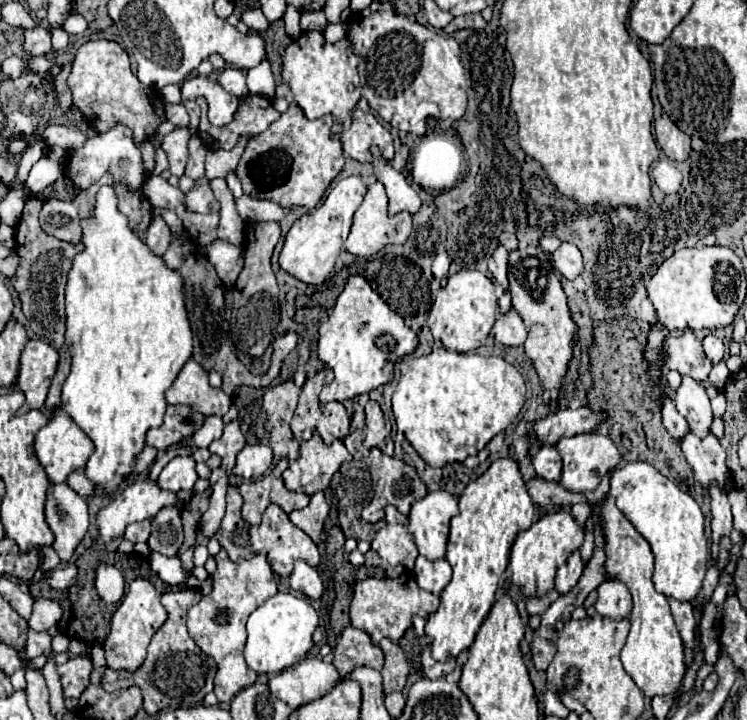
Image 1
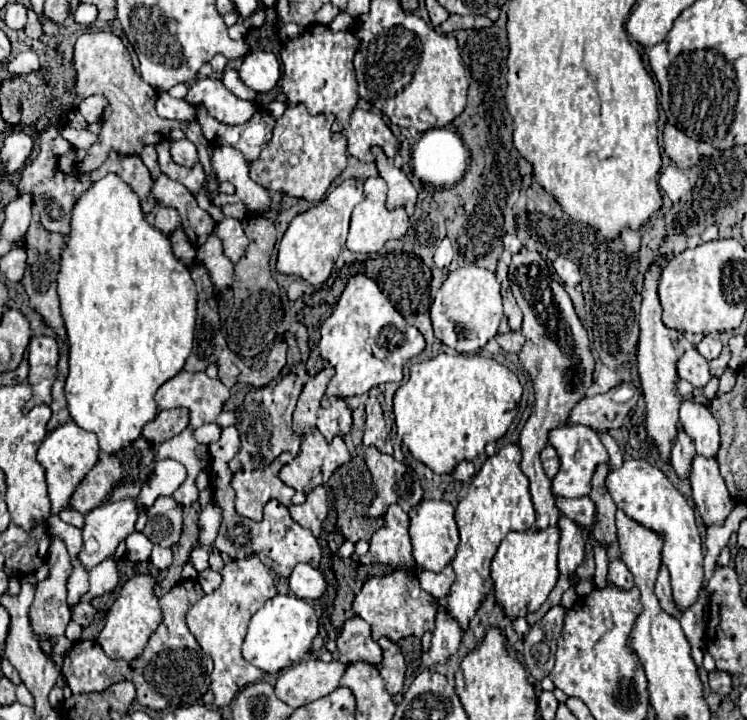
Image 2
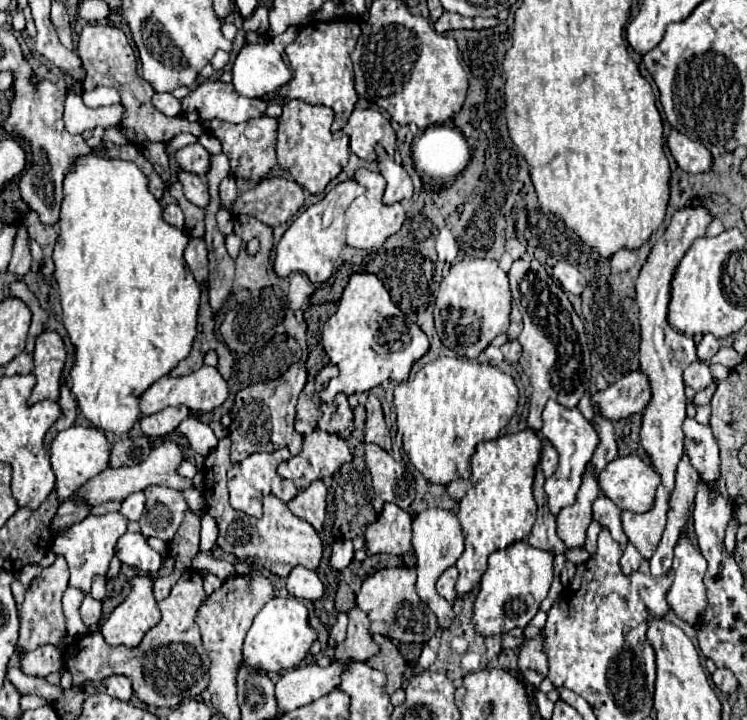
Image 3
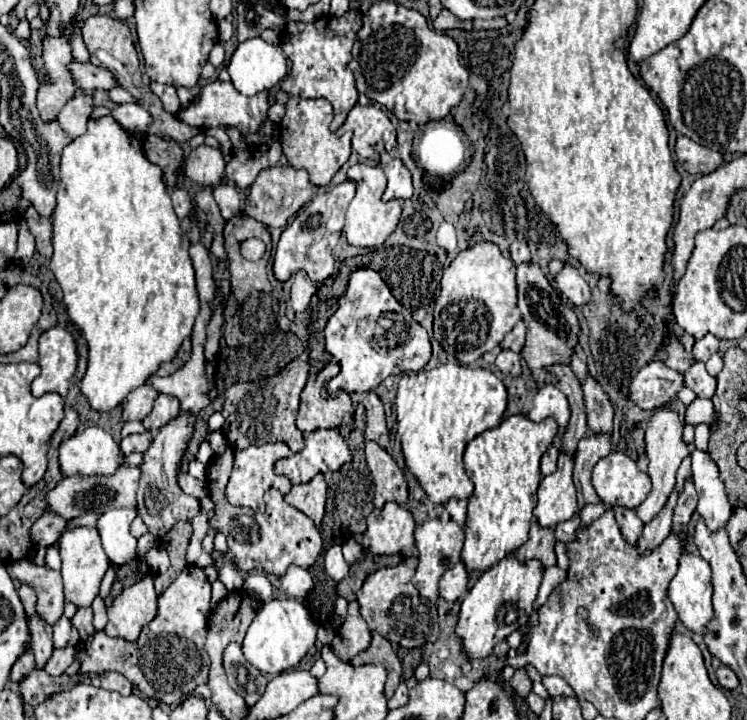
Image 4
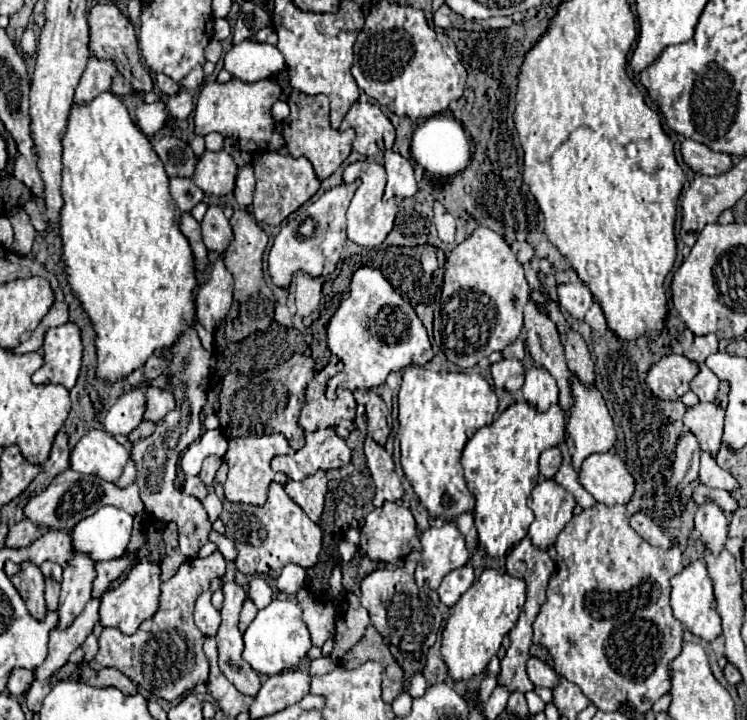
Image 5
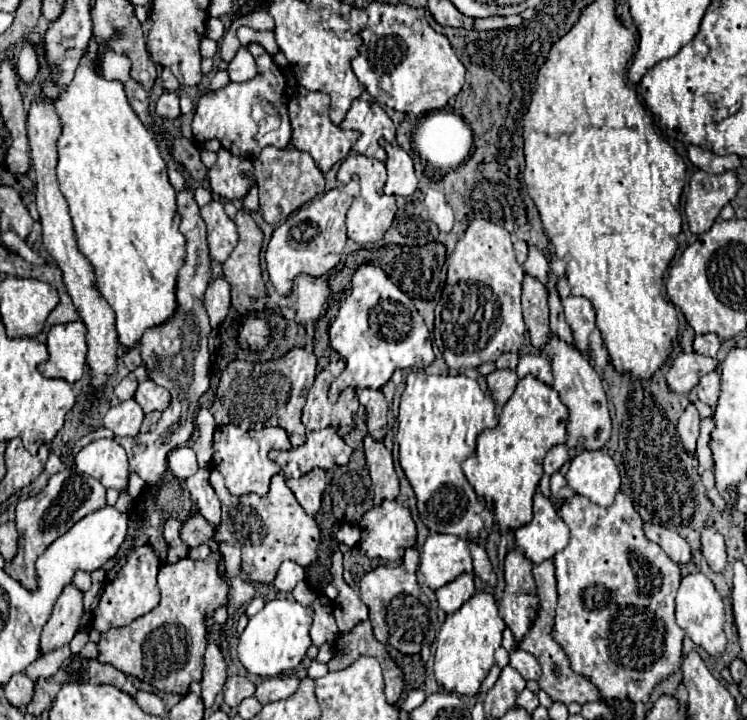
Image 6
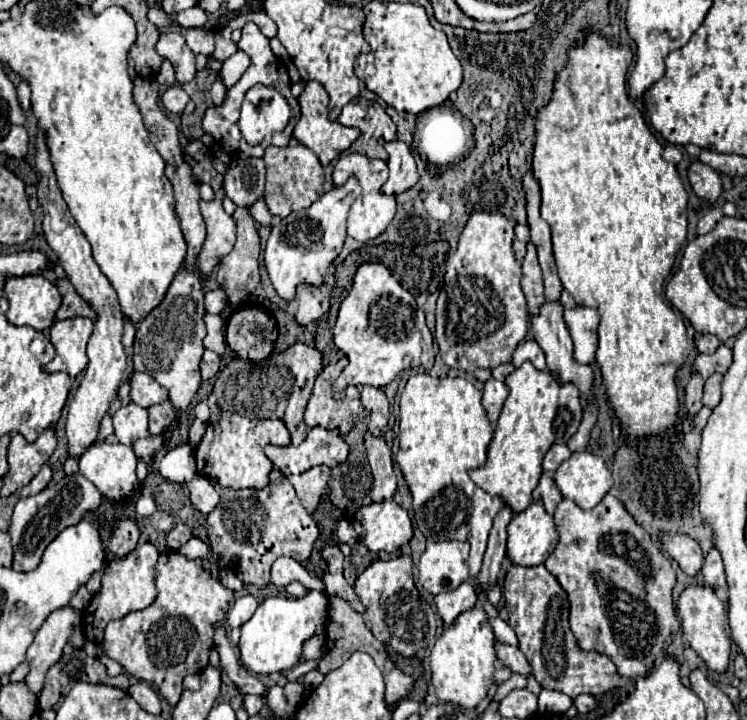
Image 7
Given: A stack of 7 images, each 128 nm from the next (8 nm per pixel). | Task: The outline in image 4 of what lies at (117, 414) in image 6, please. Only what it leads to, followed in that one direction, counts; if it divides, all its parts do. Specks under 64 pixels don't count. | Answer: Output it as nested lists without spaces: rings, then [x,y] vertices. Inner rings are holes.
[[[144,384],[136,390],[132,390],[124,402],[124,420],[142,420],[152,410],[152,404],[158,396],[158,390],[154,390],[150,384]]]

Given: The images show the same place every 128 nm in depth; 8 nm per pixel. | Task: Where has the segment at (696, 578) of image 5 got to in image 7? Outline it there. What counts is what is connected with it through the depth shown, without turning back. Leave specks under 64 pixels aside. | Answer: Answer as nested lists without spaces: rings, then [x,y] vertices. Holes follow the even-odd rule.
[[[702,584],[686,586],[686,590],[678,598],[678,618],[682,622],[684,638],[700,654],[706,666],[710,670],[724,672],[728,668],[728,656],[730,656],[730,636],[726,634],[728,614],[716,592],[712,592],[712,588]]]

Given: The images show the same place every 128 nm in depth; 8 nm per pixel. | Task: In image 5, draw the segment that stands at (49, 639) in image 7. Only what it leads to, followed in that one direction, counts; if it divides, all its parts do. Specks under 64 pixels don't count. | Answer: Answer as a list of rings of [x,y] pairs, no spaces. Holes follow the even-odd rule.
[[[72,550],[72,560],[64,566],[62,576],[62,592],[58,604],[60,624],[58,628],[66,628],[72,620],[84,610],[86,602],[92,598],[92,584],[96,580],[96,562],[84,552]]]

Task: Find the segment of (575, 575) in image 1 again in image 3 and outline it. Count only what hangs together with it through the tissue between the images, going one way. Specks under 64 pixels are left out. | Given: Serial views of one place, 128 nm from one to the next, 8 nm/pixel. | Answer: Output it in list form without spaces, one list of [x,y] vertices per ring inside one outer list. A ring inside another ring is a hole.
[[[588,466],[588,472],[584,474],[582,486],[578,490],[576,502],[572,506],[564,508],[556,518],[558,520],[558,536],[564,542],[566,550],[584,548],[586,528],[592,522],[592,500],[598,496],[598,492],[600,492],[598,482]]]

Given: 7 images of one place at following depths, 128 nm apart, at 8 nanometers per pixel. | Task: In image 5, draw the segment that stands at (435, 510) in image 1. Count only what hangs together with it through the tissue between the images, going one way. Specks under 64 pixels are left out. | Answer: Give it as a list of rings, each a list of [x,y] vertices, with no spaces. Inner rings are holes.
[[[454,524],[424,530],[420,534],[420,542],[422,558],[416,568],[416,584],[420,588],[436,590],[452,568],[460,568],[468,562],[464,536]]]

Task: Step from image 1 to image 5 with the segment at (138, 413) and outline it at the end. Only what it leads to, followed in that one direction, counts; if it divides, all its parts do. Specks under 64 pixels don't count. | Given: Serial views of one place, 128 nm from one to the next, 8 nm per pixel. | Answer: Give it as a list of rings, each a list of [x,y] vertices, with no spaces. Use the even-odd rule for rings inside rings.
[[[104,92],[100,96],[96,96],[92,102],[88,102],[86,106],[72,106],[70,118],[68,118],[68,130],[62,138],[62,198],[64,198],[64,206],[60,210],[60,240],[62,240],[62,254],[60,254],[60,262],[64,266],[64,274],[66,280],[72,288],[74,298],[80,302],[84,314],[88,316],[94,332],[96,332],[96,376],[100,380],[104,380],[106,384],[116,384],[124,378],[128,378],[134,370],[140,370],[144,366],[144,360],[148,360],[156,350],[164,350],[170,348],[190,326],[196,328],[198,338],[202,342],[202,346],[206,350],[212,352],[214,346],[214,336],[212,332],[204,330],[200,324],[196,324],[196,306],[194,306],[194,288],[196,284],[196,268],[194,268],[194,256],[190,250],[190,244],[186,240],[186,236],[180,232],[178,224],[180,224],[180,210],[174,204],[170,192],[168,192],[168,176],[164,170],[164,164],[160,162],[160,158],[154,154],[148,138],[134,126],[126,106],[112,94],[112,92]]]

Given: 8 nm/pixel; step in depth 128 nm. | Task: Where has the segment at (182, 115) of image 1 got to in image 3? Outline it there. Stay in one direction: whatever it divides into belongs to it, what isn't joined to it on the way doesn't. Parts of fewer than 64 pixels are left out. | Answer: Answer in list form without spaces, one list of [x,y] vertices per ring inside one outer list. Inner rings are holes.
[[[164,92],[164,94],[154,94],[152,104],[156,106],[156,110],[160,110],[160,112],[166,114],[166,116],[180,116],[180,114],[182,114],[180,100],[174,98],[174,96],[168,94],[168,92]]]

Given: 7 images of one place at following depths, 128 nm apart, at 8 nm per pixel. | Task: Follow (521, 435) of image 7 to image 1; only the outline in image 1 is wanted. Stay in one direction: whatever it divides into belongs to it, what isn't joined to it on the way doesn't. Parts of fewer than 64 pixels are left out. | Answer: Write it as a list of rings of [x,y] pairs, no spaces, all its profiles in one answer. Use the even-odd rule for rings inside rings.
[[[500,458],[492,462],[492,466],[476,480],[466,486],[466,490],[460,496],[460,514],[452,518],[450,522],[450,536],[446,544],[446,560],[450,562],[454,574],[450,584],[440,594],[440,606],[438,610],[426,618],[426,636],[430,638],[430,650],[432,656],[438,662],[446,662],[450,658],[458,658],[466,648],[472,646],[472,640],[476,638],[476,632],[482,624],[482,620],[488,616],[494,596],[500,584],[502,574],[508,568],[508,552],[512,550],[512,544],[516,536],[532,526],[534,518],[534,504],[526,492],[524,478],[520,476],[518,464],[508,458]]]

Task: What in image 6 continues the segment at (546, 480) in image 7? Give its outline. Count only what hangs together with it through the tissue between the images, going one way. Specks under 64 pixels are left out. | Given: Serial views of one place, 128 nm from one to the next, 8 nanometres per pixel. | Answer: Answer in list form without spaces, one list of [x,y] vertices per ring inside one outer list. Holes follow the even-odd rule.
[[[556,472],[550,478],[550,490],[552,490],[554,498],[572,498],[572,496],[576,496],[576,492],[572,492],[572,488],[568,488],[566,478],[564,478],[562,472]]]

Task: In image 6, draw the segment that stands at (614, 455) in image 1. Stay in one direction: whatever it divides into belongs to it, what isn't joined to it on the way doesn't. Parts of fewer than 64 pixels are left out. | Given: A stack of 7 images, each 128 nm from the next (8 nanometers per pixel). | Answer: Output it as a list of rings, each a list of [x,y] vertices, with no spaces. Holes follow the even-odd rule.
[[[528,354],[528,356],[520,356],[518,362],[518,376],[536,376],[536,380],[552,386],[552,368],[550,362],[546,360],[546,356],[542,354]],[[540,492],[534,494],[534,518],[530,524],[514,530],[516,544],[534,564],[552,558],[568,544],[568,526],[560,520],[558,508]]]

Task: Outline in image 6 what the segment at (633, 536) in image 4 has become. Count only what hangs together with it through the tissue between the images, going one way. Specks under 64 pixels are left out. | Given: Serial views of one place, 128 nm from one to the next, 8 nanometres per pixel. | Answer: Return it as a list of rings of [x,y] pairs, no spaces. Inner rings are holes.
[[[644,524],[644,534],[650,542],[658,544],[676,564],[688,564],[692,554],[688,542],[670,528],[664,528],[660,524]]]

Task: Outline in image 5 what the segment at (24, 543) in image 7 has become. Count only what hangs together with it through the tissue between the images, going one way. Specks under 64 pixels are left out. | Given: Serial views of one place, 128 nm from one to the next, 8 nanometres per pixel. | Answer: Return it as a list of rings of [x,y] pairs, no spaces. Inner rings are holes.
[[[68,468],[68,470],[60,472],[42,494],[30,498],[30,502],[24,508],[24,514],[28,520],[32,520],[36,524],[44,524],[50,530],[56,530],[56,528],[70,528],[70,526],[78,524],[80,520],[92,516],[92,512],[96,512],[102,506],[116,506],[120,510],[126,510],[128,514],[144,512],[142,500],[138,498],[136,484],[120,488],[116,482],[106,482],[106,480],[100,480],[98,476],[80,474],[72,468]],[[30,562],[20,564],[20,570],[12,578],[12,584],[20,592],[22,600],[26,602],[28,612],[32,612],[36,620],[44,620],[46,602],[44,602],[44,576],[40,568]]]

